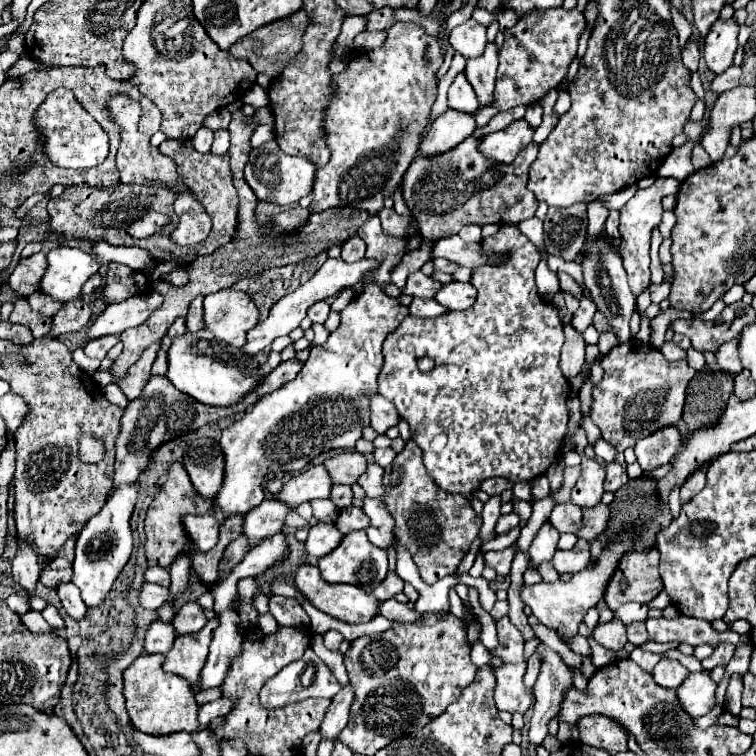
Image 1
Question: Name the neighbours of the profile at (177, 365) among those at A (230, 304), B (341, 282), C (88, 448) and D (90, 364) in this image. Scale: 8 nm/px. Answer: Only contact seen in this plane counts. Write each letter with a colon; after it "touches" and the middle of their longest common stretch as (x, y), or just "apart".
A: touches (221, 340)
B: touches (246, 355)
C: apart
D: apart

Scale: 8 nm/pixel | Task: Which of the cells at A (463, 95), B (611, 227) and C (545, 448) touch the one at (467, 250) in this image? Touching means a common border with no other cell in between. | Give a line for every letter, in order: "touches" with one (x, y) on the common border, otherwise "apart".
A: apart
B: apart
C: touches (490, 254)

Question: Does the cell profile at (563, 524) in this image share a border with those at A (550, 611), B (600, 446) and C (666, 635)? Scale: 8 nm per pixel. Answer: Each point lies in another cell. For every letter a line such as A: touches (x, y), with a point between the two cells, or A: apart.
A: apart
B: apart
C: apart

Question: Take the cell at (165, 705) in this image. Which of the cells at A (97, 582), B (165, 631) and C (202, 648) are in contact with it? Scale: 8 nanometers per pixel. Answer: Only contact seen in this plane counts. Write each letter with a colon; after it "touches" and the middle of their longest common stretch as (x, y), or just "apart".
A: apart
B: touches (154, 653)
C: touches (175, 674)

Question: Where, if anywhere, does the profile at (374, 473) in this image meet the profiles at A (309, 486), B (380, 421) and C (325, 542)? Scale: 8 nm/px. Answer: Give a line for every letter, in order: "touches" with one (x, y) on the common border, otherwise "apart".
A: apart
B: apart
C: apart

